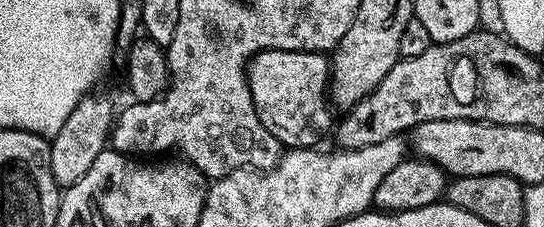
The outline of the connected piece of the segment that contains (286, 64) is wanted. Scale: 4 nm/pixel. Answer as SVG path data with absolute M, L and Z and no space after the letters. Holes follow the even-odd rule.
M264 50L260 54L255 54L252 61L248 64L248 87L252 93L252 99L254 100L254 108L258 112L258 120L262 120L262 124L266 128L266 132L270 132L270 136L274 136L278 139L281 147L284 148L312 148L317 145L316 142L320 138L320 134L324 134L333 129L334 117L328 111L330 107L330 58L327 53L317 52L314 50ZM316 118L316 130L308 130L308 125L311 124Z

